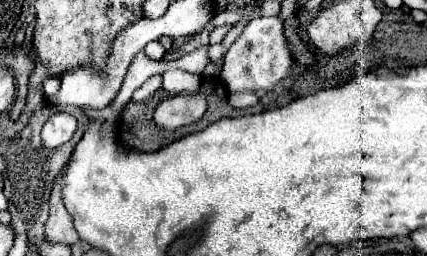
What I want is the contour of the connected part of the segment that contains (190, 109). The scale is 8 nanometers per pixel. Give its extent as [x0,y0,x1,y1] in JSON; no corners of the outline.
[154,92,208,134]

